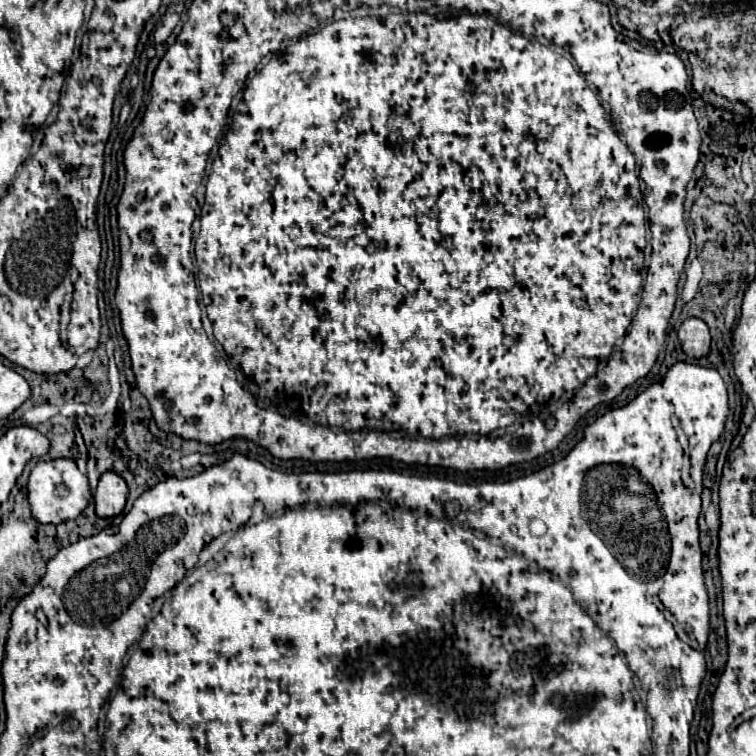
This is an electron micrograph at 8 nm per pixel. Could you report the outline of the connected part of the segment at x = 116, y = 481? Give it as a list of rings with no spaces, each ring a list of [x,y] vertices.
[[[114,471],[102,473],[100,481],[98,481],[98,489],[94,493],[96,515],[98,517],[120,515],[126,505],[126,497],[128,497],[126,481]]]

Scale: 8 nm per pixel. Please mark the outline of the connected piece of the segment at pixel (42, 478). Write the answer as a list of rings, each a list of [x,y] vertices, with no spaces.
[[[54,459],[54,461],[38,461],[28,477],[28,499],[32,507],[32,517],[38,523],[64,523],[76,519],[88,505],[90,487],[88,477],[80,473],[72,459]]]

